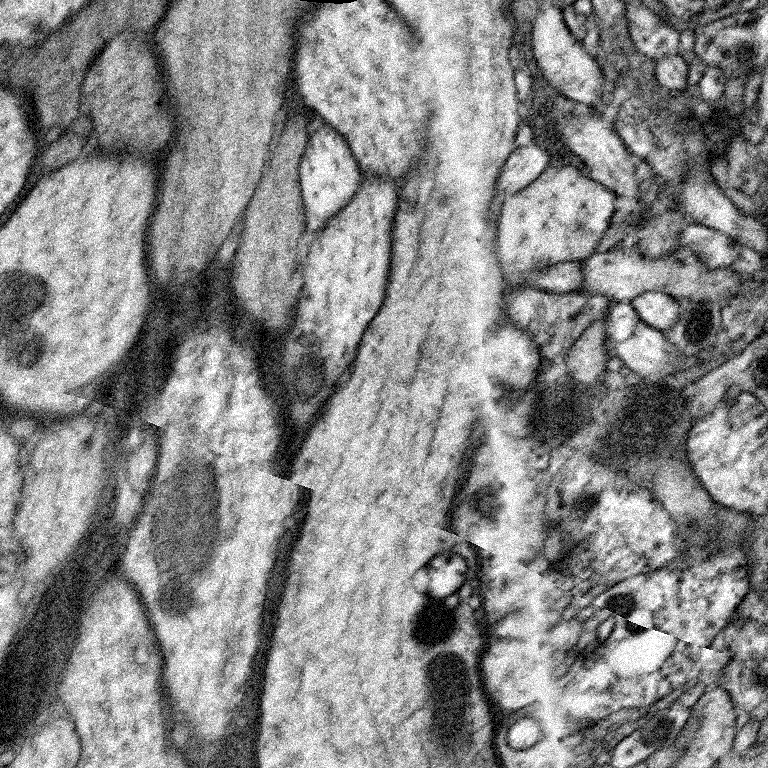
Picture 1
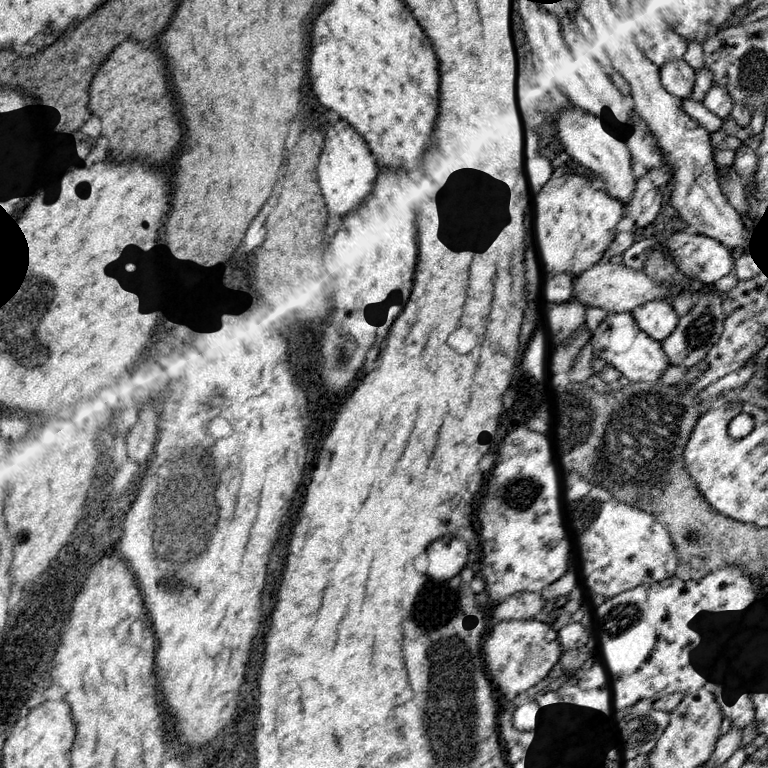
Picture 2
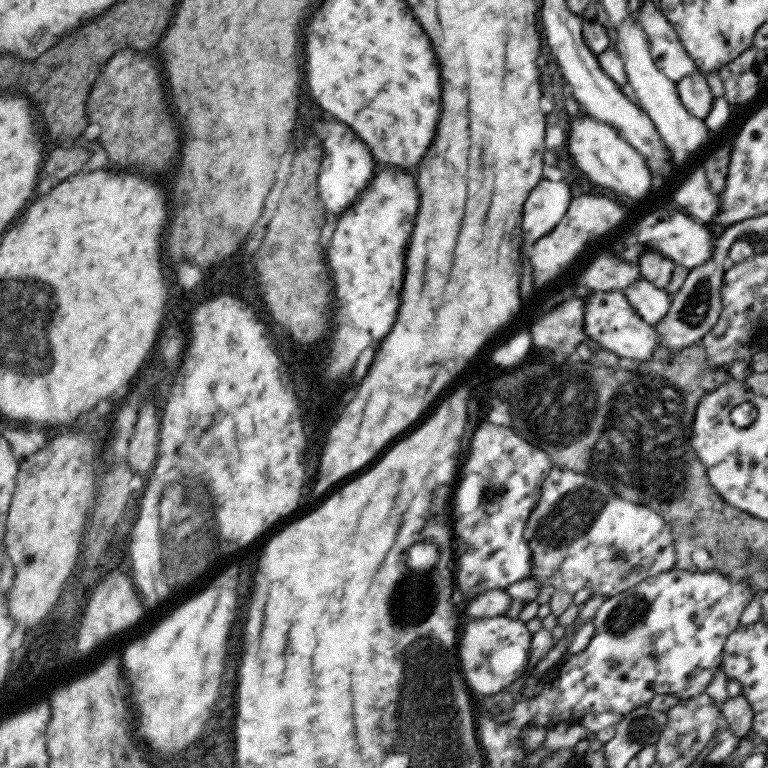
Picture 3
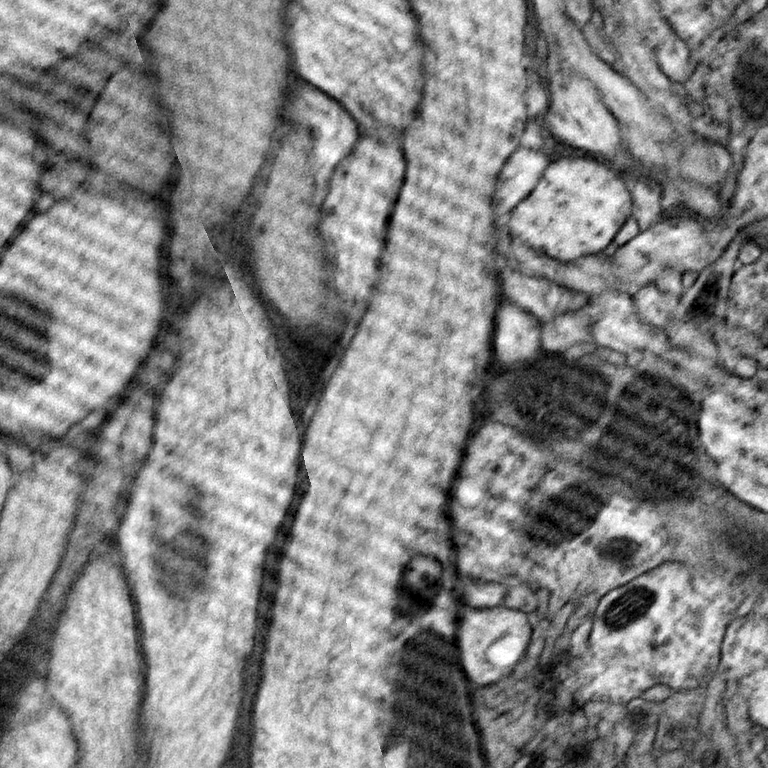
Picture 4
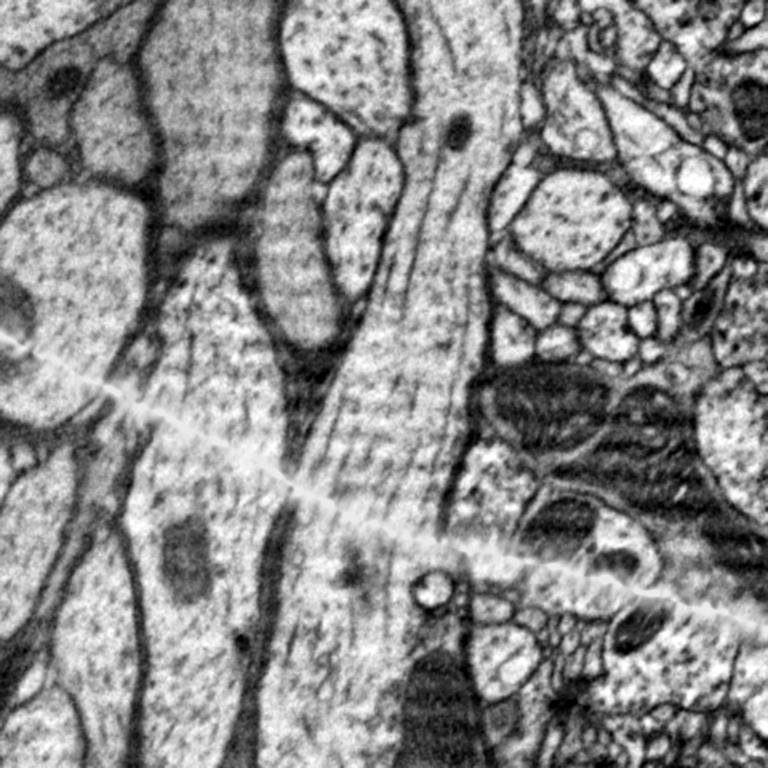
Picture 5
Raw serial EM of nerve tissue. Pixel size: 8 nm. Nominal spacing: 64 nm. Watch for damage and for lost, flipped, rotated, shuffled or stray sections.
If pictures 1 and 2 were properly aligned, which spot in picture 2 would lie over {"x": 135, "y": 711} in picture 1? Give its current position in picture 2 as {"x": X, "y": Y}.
{"x": 130, "y": 695}

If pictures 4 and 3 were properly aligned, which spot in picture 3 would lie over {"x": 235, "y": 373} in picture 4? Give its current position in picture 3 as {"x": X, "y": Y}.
{"x": 238, "y": 367}

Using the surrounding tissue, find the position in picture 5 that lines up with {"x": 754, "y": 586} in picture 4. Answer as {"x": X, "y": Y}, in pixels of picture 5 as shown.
{"x": 751, "y": 602}

